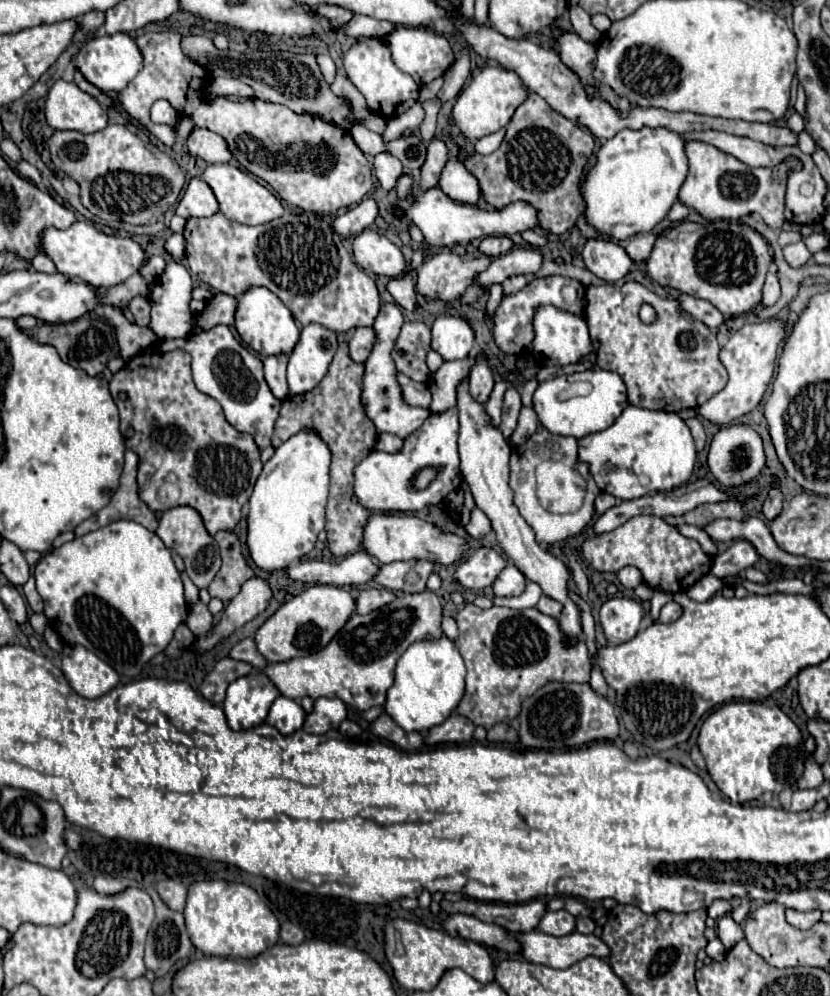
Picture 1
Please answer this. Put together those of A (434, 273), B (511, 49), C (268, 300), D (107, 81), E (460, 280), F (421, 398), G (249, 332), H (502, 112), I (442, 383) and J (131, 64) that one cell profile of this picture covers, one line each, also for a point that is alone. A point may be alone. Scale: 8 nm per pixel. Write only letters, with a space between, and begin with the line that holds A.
A E
B
C G
D J
F
H
I

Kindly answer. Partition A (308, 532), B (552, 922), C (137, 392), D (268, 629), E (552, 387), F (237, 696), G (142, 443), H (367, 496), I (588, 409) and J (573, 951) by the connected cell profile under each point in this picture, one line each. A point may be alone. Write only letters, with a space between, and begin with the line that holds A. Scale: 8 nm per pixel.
A
B
C G
D
E I
F
H
J

